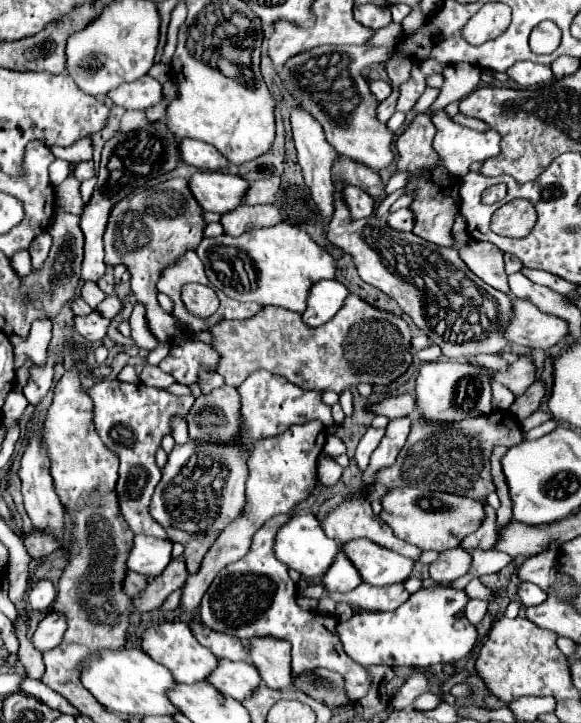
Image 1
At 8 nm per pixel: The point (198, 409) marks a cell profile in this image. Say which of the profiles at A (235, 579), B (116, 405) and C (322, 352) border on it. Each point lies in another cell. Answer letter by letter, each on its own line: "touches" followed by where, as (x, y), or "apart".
A: apart
B: touches (190, 407)
C: touches (230, 385)

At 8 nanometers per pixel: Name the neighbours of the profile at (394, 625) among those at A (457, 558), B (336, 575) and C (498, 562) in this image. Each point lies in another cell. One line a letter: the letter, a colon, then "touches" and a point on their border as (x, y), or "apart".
A: touches (439, 583)
B: apart
C: touches (455, 589)

